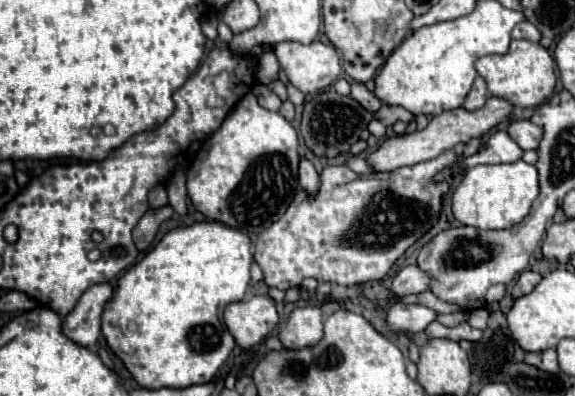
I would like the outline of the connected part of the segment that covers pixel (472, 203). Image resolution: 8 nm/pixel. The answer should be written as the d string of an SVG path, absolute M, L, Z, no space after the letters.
M524 160L512 164L480 164L470 168L452 196L452 212L456 220L464 226L474 226L482 230L504 230L522 222L532 202L540 194L538 170Z

